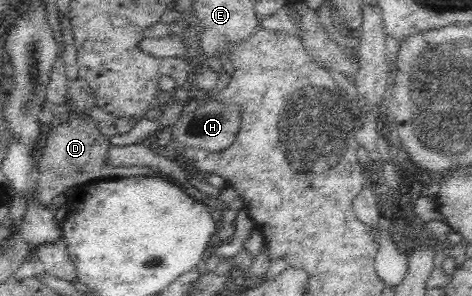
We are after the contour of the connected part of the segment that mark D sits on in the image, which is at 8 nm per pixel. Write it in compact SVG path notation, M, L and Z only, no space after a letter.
M79 75L76 78L67 81L68 90L66 90L66 102L64 102L64 105L68 106L67 118L70 118L69 121L59 121L62 124L49 127L46 143L40 147L36 155L36 166L39 171L39 173L34 174L36 177L36 201L40 205L44 205L44 207L51 206L53 198L63 194L68 187L80 186L90 180L148 176L167 178L169 182L184 190L185 194L192 196L197 202L202 202L208 210L216 207L221 214L221 221L232 223L236 220L237 210L222 206L224 203L219 199L203 194L188 183L180 184L177 178L173 178L169 174L164 175L160 170L154 171L154 168L148 166L116 167L108 165L105 162L105 156L112 146L111 138L102 134L102 131L99 130L99 122L93 120L89 114L89 110L96 106L95 96L89 82L80 78Z

